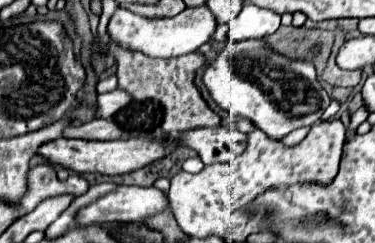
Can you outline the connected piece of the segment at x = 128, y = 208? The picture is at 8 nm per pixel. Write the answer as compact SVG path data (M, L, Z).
M120 186L116 192L110 192L82 208L76 216L76 222L134 222L152 218L166 210L172 210L168 192L162 192L156 186Z

